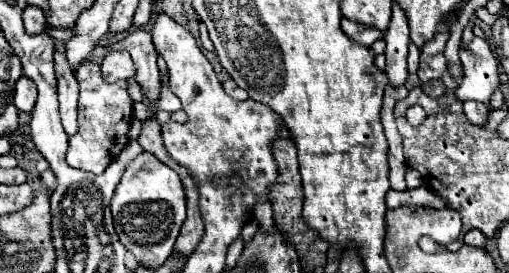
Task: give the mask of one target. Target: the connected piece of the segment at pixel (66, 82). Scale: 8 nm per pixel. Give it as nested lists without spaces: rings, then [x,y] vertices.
[[[56,42],[56,76],[58,76],[58,102],[60,102],[60,118],[64,132],[72,136],[76,126],[76,106],[78,106],[78,82],[68,62],[64,62],[64,42]]]

